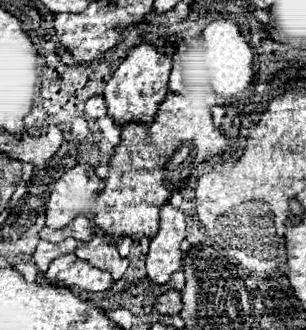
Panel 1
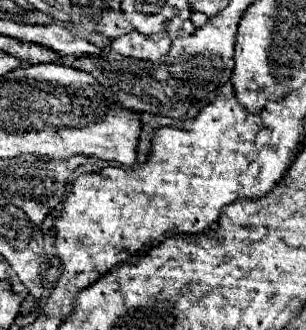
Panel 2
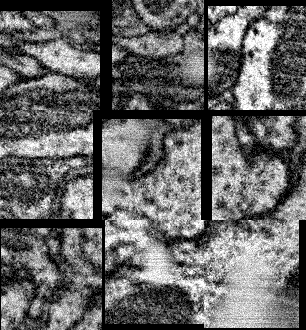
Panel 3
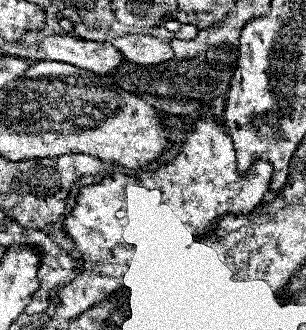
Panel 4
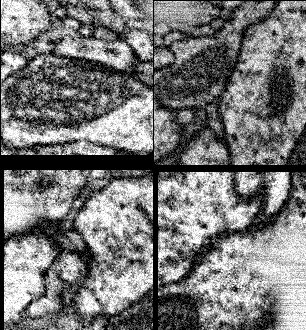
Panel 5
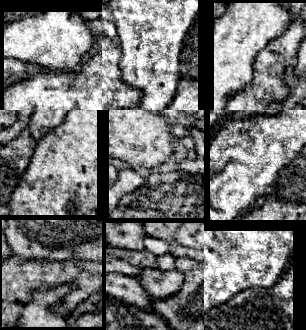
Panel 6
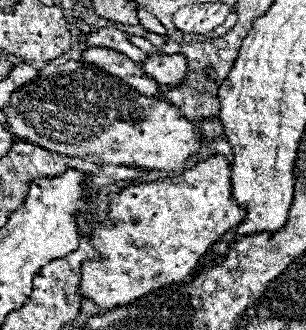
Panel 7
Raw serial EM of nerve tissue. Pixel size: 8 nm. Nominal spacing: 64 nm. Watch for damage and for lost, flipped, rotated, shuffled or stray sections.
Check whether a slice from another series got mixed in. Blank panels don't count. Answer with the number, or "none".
1

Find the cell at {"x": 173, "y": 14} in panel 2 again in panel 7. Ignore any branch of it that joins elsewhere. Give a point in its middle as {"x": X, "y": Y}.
{"x": 109, "y": 5}

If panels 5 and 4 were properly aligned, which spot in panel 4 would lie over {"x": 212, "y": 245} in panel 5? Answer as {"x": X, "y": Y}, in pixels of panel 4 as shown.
{"x": 211, "y": 234}

